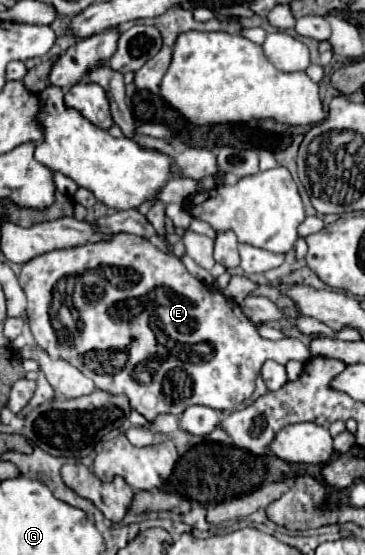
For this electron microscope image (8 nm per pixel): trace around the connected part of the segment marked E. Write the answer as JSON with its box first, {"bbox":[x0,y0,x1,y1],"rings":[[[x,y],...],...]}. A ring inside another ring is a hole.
{"bbox":[19,235,311,421],"rings":[[[119,235],[109,243],[91,243],[91,245],[83,245],[83,247],[45,253],[45,255],[41,255],[41,257],[37,257],[37,259],[23,265],[23,269],[19,273],[19,283],[21,283],[21,287],[27,295],[27,317],[29,317],[29,327],[31,327],[31,333],[35,337],[35,343],[49,357],[65,359],[67,363],[77,367],[81,373],[85,373],[89,379],[93,379],[99,389],[103,389],[107,393],[127,395],[129,401],[131,401],[131,407],[135,411],[139,411],[141,415],[145,415],[149,421],[155,419],[155,415],[159,415],[159,413],[181,415],[191,405],[207,405],[207,407],[217,409],[217,411],[233,409],[235,405],[239,405],[239,403],[243,403],[245,399],[251,397],[251,393],[255,389],[255,379],[259,375],[259,369],[261,369],[263,361],[277,359],[281,365],[285,365],[289,359],[305,363],[311,357],[309,349],[299,339],[281,339],[281,341],[263,339],[257,331],[257,325],[243,313],[243,309],[235,301],[227,301],[211,285],[205,285],[205,283],[197,281],[193,275],[187,273],[187,269],[183,267],[183,263],[177,257],[171,257],[171,255],[159,251],[155,245],[151,245],[147,239],[141,239],[141,237]],[[63,277],[73,277],[75,285],[57,285],[59,279],[63,279]]]}

